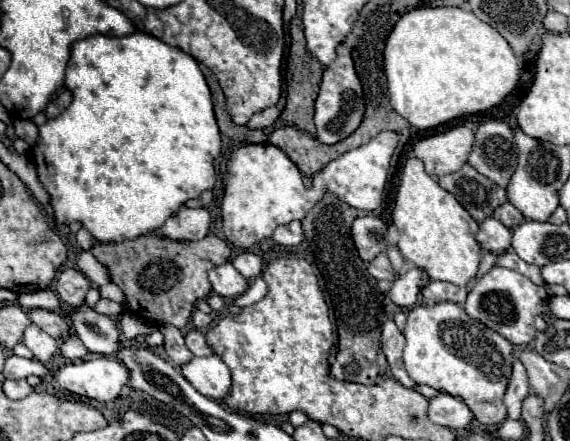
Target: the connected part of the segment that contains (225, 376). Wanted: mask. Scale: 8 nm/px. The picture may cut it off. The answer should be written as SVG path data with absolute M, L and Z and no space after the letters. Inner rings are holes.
M193 357L181 365L181 375L205 397L221 401L231 389L231 373L227 365L215 357Z

